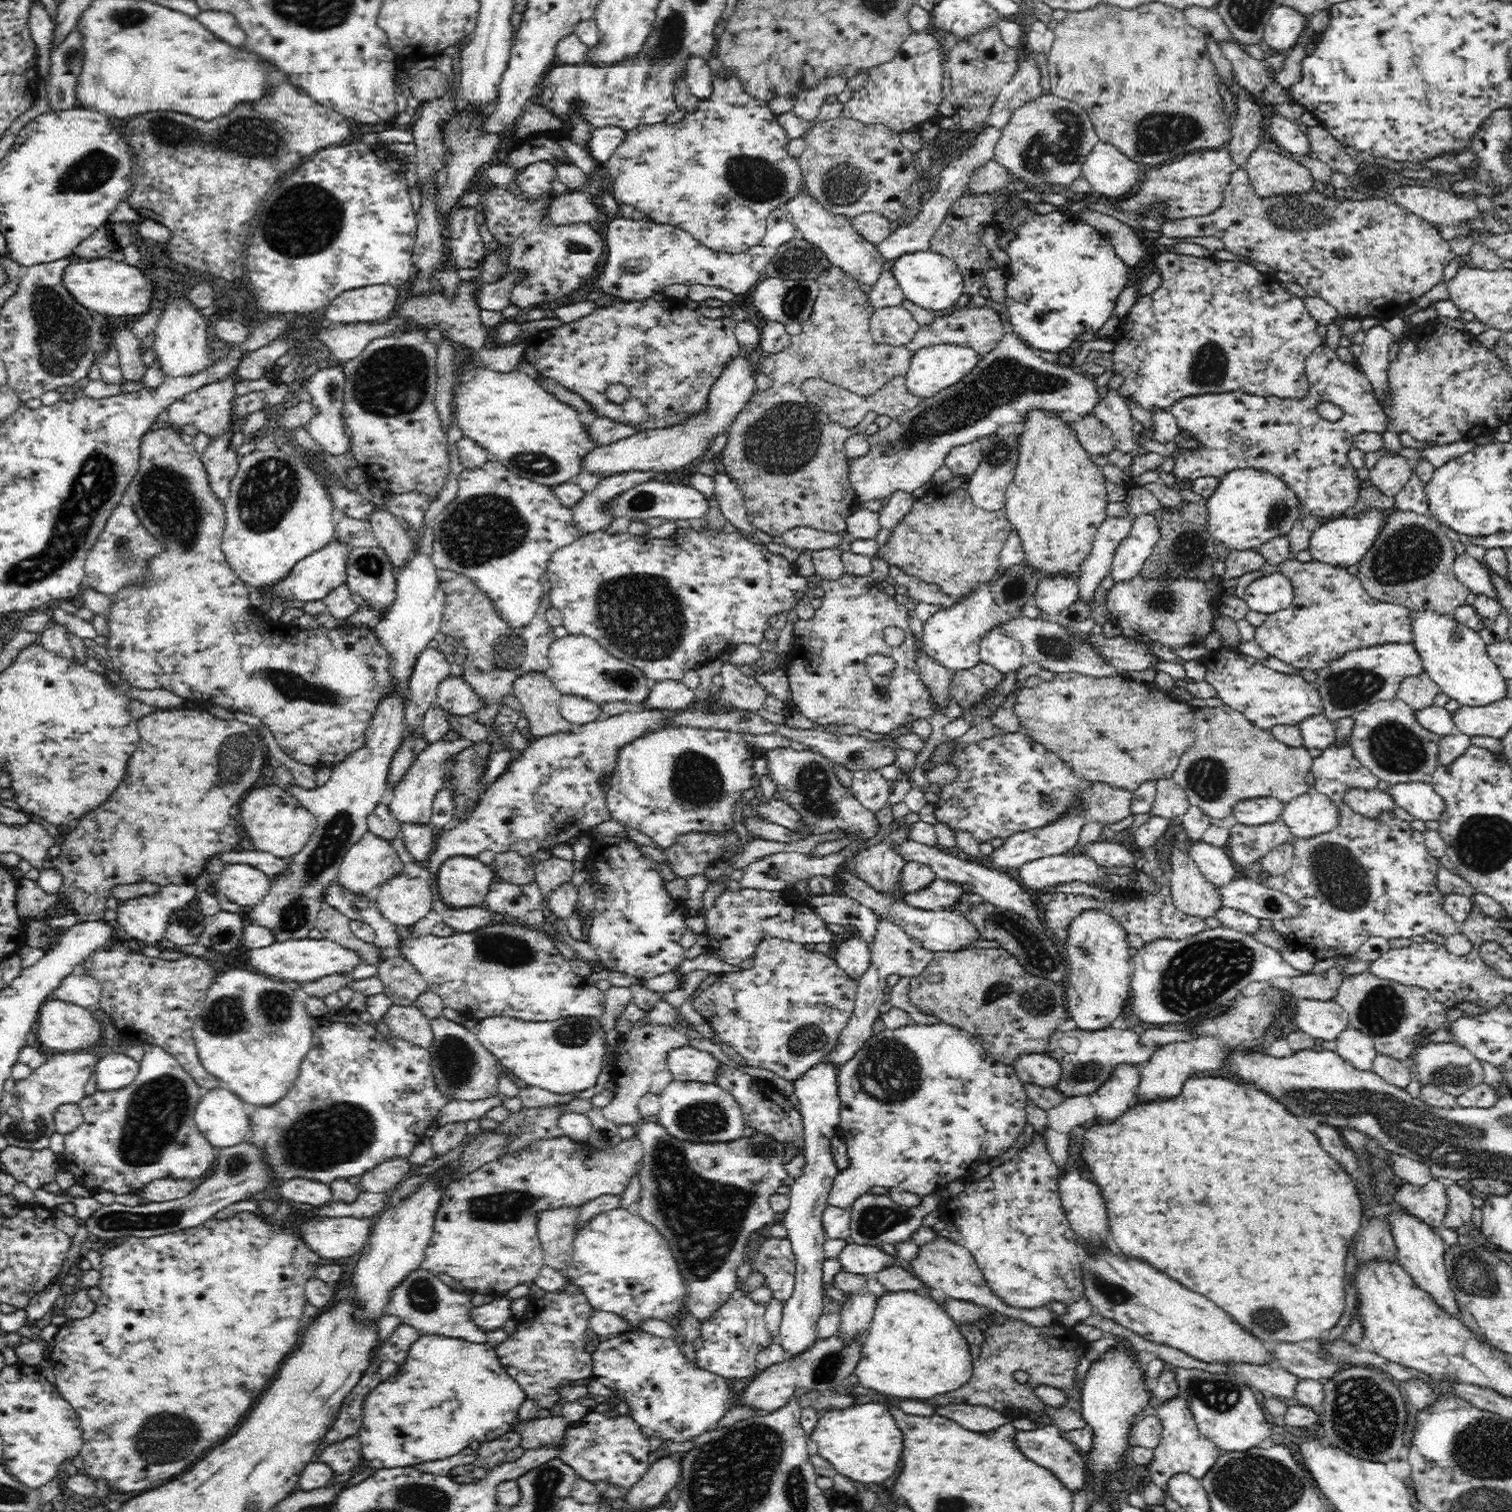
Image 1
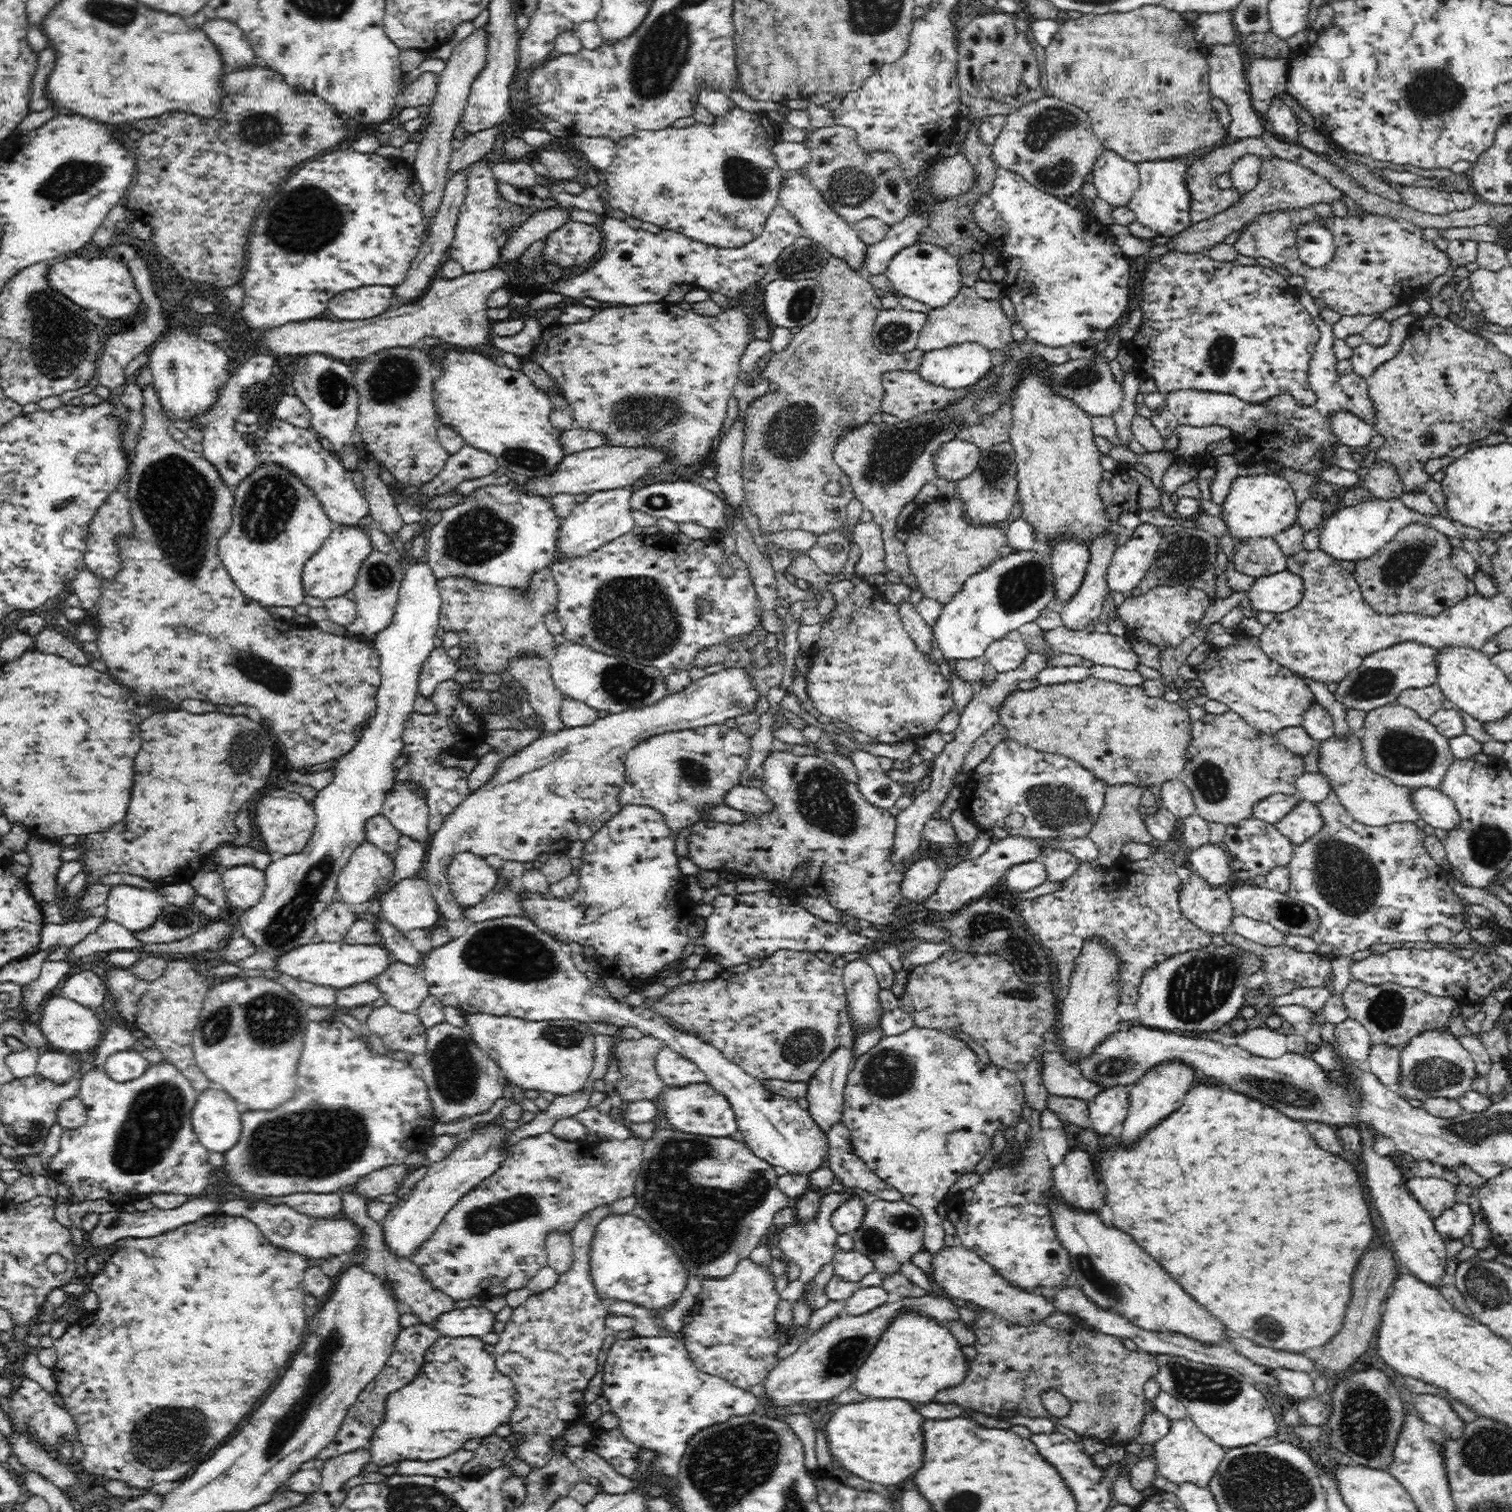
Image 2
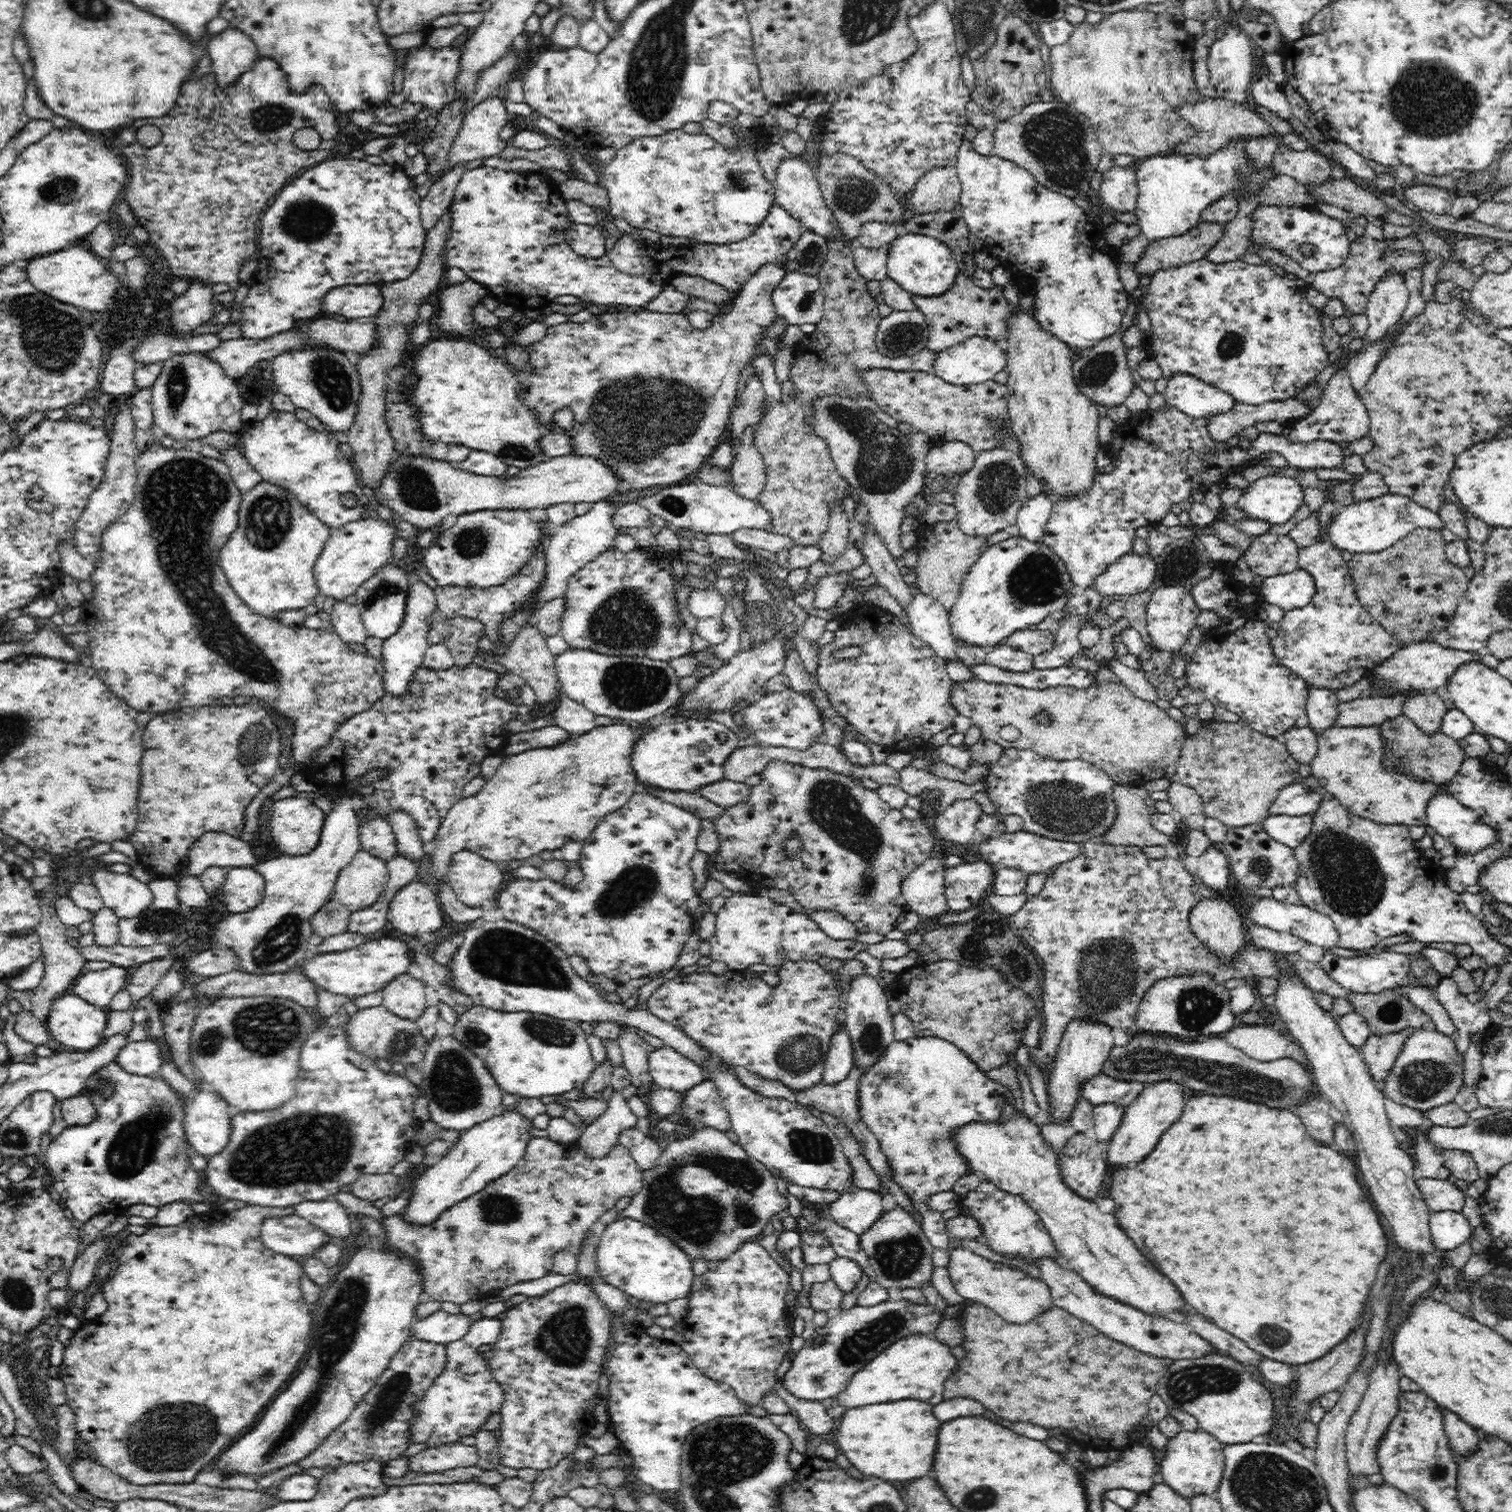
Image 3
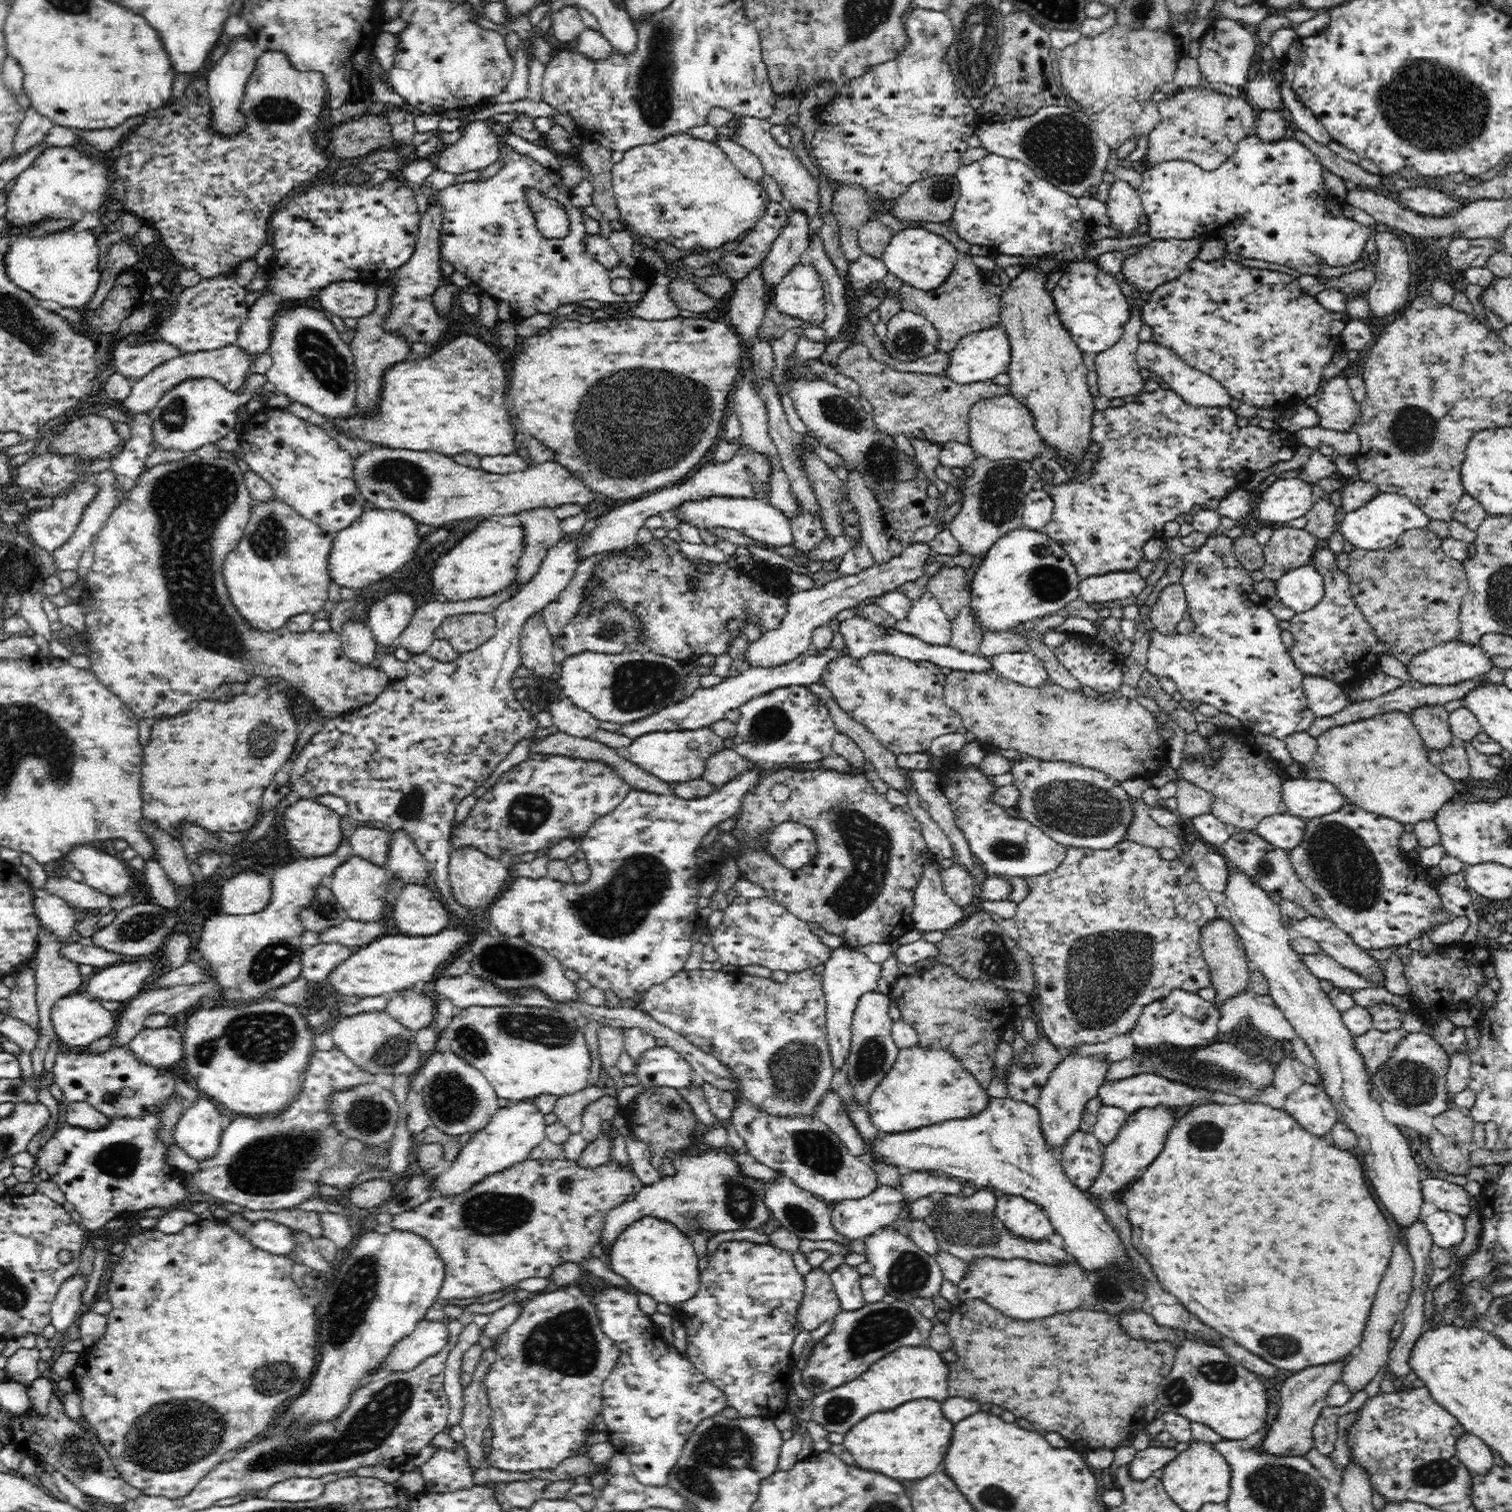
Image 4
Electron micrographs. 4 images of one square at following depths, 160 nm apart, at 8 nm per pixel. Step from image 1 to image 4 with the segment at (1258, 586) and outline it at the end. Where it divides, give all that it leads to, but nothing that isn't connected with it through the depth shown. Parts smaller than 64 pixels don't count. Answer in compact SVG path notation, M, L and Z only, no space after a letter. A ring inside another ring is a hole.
M1306 564L1274 579L1274 588L1276 598L1294 612L1312 608L1324 593L1322 575L1312 564Z

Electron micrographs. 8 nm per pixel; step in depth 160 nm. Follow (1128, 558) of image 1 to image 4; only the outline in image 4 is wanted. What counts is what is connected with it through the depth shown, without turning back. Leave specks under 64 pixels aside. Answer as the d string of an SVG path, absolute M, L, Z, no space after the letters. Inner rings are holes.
M1136 568L1114 570L1079 582L1080 598L1087 603L1137 597L1138 594L1142 594L1144 588L1146 588L1146 578L1137 572Z

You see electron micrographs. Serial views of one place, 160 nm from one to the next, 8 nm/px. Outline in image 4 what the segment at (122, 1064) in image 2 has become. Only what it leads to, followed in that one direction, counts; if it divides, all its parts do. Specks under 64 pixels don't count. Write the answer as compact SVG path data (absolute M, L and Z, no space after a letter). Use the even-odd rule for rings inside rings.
M173 1028L143 1029L127 1047L140 1065L154 1069L170 1069L183 1059L181 1035Z

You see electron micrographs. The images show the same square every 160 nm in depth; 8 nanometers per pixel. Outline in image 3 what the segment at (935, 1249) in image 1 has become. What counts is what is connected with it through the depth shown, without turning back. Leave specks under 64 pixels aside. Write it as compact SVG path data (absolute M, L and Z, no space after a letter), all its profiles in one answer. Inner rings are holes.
M962 1246L950 1248L948 1256L950 1260L948 1260L948 1266L945 1267L948 1277L952 1281L956 1294L960 1295L966 1303L983 1304L1004 1320L1014 1324L1032 1322L1037 1315L1044 1314L1048 1308L1053 1307L1050 1291L1041 1279L1029 1277L1024 1272L1008 1265L990 1262Z

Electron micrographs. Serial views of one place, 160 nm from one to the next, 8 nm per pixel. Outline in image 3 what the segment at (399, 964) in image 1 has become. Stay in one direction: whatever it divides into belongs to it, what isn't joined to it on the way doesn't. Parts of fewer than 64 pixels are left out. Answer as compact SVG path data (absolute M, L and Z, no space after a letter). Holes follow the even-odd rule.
M408 971L394 976L382 988L382 1004L402 1018L415 1020L426 1008L425 983Z

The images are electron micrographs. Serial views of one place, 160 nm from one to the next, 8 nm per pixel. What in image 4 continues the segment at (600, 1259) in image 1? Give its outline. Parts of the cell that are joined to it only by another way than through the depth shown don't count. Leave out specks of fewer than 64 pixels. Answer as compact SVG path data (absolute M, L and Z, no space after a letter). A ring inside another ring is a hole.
M644 1217L632 1221L608 1244L604 1257L610 1272L630 1284L638 1294L646 1294L656 1302L675 1305L692 1298L698 1292L699 1258L692 1244L670 1228L670 1223Z

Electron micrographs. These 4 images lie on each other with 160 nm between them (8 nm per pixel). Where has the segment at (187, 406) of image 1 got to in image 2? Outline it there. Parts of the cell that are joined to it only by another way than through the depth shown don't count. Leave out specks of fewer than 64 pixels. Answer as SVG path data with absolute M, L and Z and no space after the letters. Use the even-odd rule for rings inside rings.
M258 354L250 356L244 364L236 368L236 372L228 377L228 380L216 390L216 398L214 402L198 412L192 414L188 420L194 422L200 431L202 431L201 443L204 448L201 455L203 458L214 465L214 469L220 475L220 482L224 487L228 488L231 493L234 492L236 486L240 484L240 480L244 480L254 466L259 462L256 452L253 450L250 439L236 430L236 418L242 409L242 392L246 388L250 388L255 384L264 382L272 375L272 368L276 364L282 364L285 361L276 354Z

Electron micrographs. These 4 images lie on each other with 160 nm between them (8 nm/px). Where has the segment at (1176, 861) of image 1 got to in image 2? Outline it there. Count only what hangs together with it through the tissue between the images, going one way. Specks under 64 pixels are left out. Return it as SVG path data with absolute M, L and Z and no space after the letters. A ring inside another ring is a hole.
M1193 869L1188 880L1184 884L1180 882L1178 908L1186 918L1210 935L1226 932L1234 914L1228 893L1220 887L1208 884Z

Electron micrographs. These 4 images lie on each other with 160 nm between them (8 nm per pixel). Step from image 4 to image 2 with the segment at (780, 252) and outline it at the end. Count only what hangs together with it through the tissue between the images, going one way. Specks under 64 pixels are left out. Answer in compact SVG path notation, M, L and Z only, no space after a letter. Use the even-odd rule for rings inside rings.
M755 291L750 292L748 296L744 296L744 305L748 308L748 311L744 310L742 307L736 307L735 309L730 309L725 311L723 314L719 316L703 316L696 313L690 306L686 306L686 308L678 308L676 303L665 303L663 300L654 303L647 304L638 304L636 306L632 305L621 305L616 308L616 306L612 306L612 308L604 308L604 310L600 310L600 312L596 312L594 314L594 318L590 318L588 322L580 322L580 324L562 324L562 326L558 326L558 328L554 328L554 326L545 327L542 330L542 334L540 338L537 340L537 344L532 350L531 354L528 356L528 359L539 364L554 380L556 380L561 392L563 393L563 399L560 401L563 404L566 404L571 408L573 413L574 426L579 428L593 428L594 430L605 430L609 434L609 444L626 444L626 445L634 445L634 444L664 444L665 446L670 446L670 449L674 449L674 453L678 454L677 460L683 465L691 465L698 461L700 458L704 457L710 450L712 450L713 444L712 440L719 434L719 430L722 427L723 420L726 415L727 402L730 397L732 397L732 390L734 384L738 378L740 378L739 370L741 368L745 368L746 364L742 360L742 350L744 350L744 344L750 340L753 336L753 331L751 328L751 322L748 318L748 313L751 311L749 301L751 293L755 293Z

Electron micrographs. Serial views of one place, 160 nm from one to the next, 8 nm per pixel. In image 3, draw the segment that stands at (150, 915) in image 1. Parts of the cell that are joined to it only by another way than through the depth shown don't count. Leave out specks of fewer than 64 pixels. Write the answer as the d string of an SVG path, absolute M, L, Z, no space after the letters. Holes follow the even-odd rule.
M99 867L91 878L102 895L104 906L118 919L136 919L153 904L150 887L129 873L113 873Z

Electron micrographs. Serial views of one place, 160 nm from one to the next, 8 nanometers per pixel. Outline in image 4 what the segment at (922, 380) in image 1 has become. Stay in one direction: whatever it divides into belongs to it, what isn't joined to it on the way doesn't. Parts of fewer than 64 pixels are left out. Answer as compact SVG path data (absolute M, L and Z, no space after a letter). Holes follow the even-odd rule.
M998 326L963 336L958 341L956 348L948 353L948 361L942 374L958 384L984 382L994 380L998 374L1007 372L1009 362L1010 351L1007 350L1006 346L1006 333L1002 327Z

